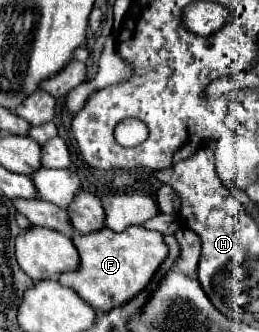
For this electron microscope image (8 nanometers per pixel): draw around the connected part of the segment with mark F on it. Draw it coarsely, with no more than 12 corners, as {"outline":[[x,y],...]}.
{"outline":[[131,225],[75,233],[79,271],[59,275],[97,311],[145,289],[163,235]]}

